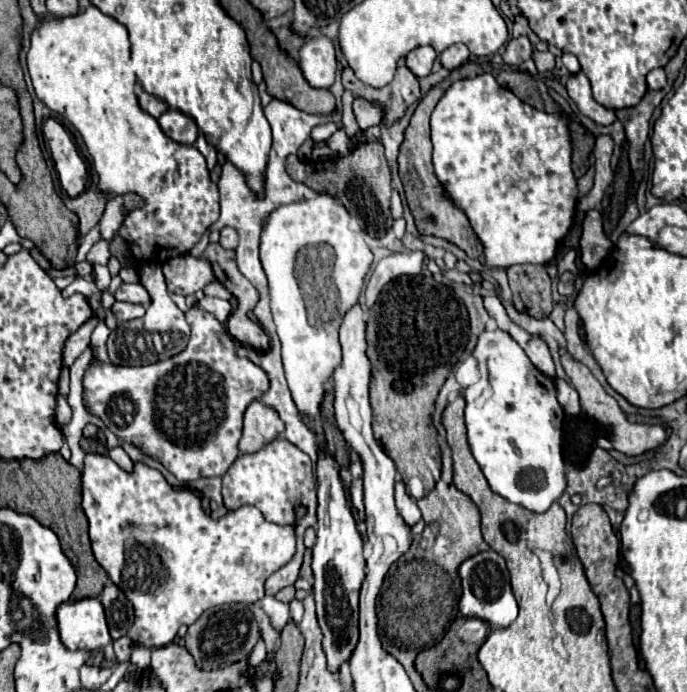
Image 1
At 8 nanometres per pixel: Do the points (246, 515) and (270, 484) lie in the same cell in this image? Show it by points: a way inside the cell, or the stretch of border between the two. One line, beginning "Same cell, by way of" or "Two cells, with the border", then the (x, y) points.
Two cells, with the border (229, 511), (237, 510), (240, 506), (245, 506), (246, 504), (256, 506), (268, 522), (293, 525), (297, 540)

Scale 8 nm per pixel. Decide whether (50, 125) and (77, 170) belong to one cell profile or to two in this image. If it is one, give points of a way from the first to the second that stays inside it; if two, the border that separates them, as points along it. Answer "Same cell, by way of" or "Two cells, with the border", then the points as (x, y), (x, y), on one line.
Same cell, by way of (57, 141), (60, 156), (73, 171)

